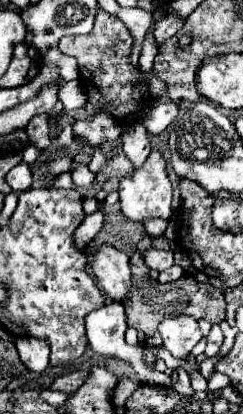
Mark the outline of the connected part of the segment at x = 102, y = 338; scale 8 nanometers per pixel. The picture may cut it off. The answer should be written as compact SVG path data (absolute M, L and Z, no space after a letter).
M109 302L105 304L103 308L91 312L87 318L85 318L85 326L87 326L87 338L89 338L89 346L97 352L97 354L103 354L103 356L111 356L111 358L119 358L119 360L125 360L129 362L139 380L143 384L151 384L151 386L171 386L171 378L163 372L155 372L151 368L145 366L143 362L143 348L141 346L129 346L125 342L125 330L127 330L127 316L125 316L125 308L123 304L119 302Z

